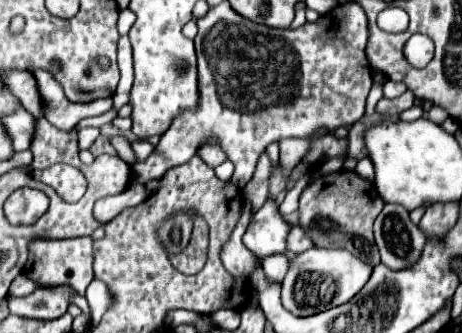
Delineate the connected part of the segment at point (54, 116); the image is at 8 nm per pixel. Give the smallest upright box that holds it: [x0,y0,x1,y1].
[33,70,113,130]

